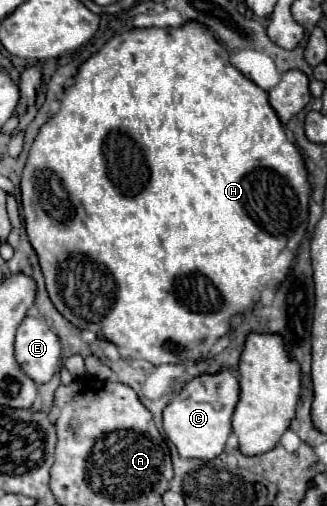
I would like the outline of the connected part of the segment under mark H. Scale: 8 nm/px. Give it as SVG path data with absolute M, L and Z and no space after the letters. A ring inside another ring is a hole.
M187 21L183 27L179 29L167 29L167 27L143 27L143 29L131 29L125 31L121 35L111 37L95 55L91 55L77 71L75 75L75 83L69 85L63 93L61 99L61 109L39 129L31 149L29 149L29 157L27 157L27 165L23 169L21 175L21 205L23 205L23 219L25 219L25 229L27 229L27 237L31 247L35 249L37 257L39 257L39 265L45 277L45 287L49 293L51 303L55 305L55 309L69 319L75 327L79 329L89 329L93 331L99 339L113 343L121 357L133 357L133 359L145 359L153 365L163 365L163 363L181 363L181 361L199 361L203 359L211 345L229 333L229 317L233 315L241 315L253 301L259 301L261 291L269 285L269 287L279 287L285 279L285 275L289 273L289 265L291 265L291 257L287 253L283 253L283 249L287 247L287 239L289 235L299 229L303 223L307 223L307 215L309 215L309 199L311 199L311 187L307 181L307 169L303 165L303 157L299 153L299 149L289 143L285 129L277 117L277 113L271 109L269 101L267 101L267 93L257 87L251 79L247 79L231 61L229 61L229 51L217 41L217 37L203 27L199 21Z

